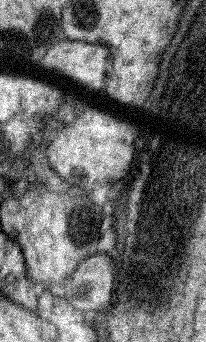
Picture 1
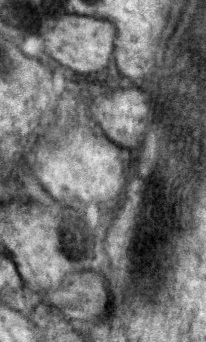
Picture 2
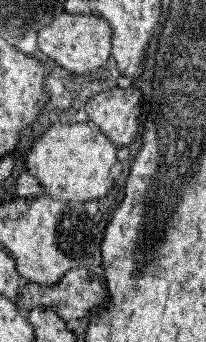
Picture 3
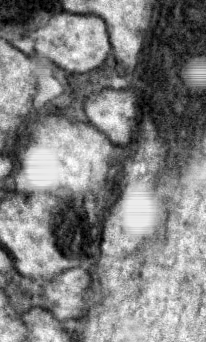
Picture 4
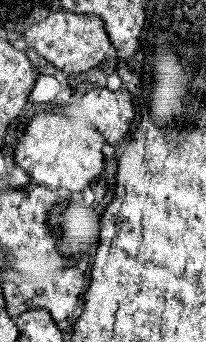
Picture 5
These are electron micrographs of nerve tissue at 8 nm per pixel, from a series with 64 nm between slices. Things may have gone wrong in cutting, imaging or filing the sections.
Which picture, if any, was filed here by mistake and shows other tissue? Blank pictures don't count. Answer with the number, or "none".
none

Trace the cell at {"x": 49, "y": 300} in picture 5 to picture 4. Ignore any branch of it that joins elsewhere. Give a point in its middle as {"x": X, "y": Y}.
{"x": 64, "y": 296}

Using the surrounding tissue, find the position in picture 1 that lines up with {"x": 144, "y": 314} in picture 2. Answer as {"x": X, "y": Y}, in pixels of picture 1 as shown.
{"x": 148, "y": 302}

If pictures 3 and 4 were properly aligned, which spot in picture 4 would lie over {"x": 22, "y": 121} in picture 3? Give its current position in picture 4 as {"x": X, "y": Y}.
{"x": 22, "y": 121}

